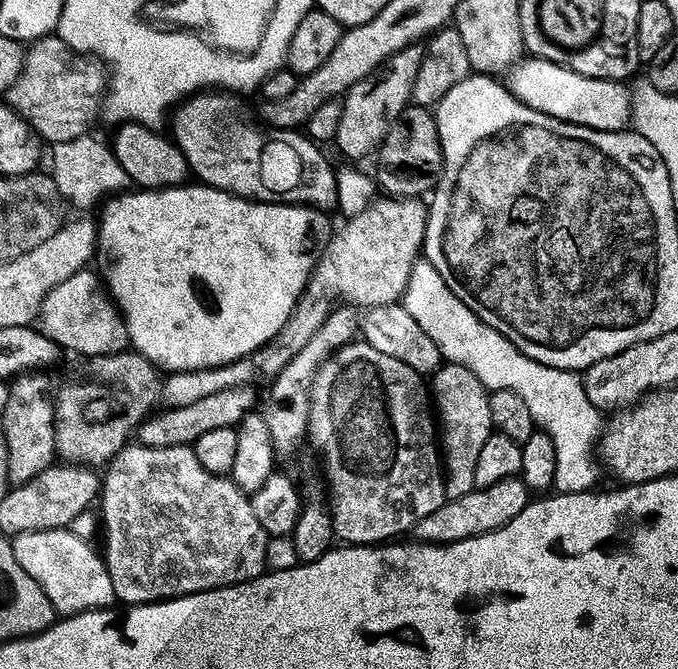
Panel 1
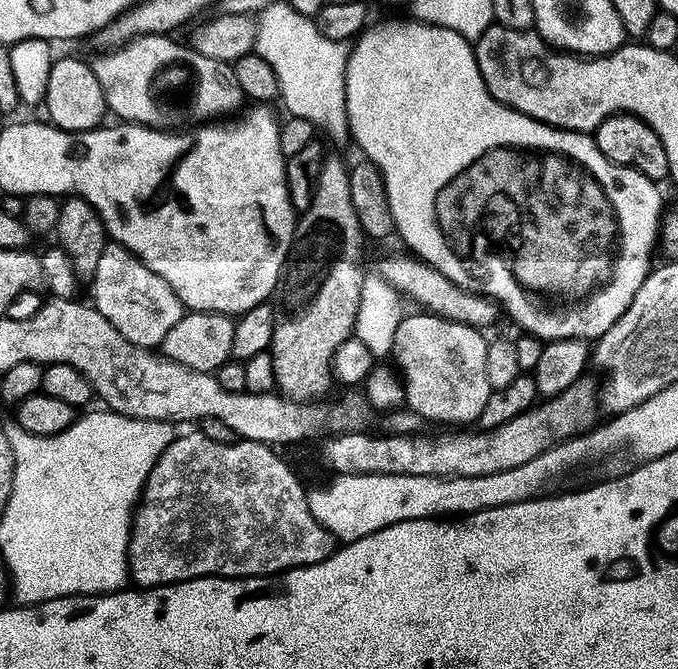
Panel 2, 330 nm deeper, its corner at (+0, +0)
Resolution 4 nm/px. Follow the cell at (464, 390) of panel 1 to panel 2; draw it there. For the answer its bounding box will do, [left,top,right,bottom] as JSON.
[391,314,492,426]

